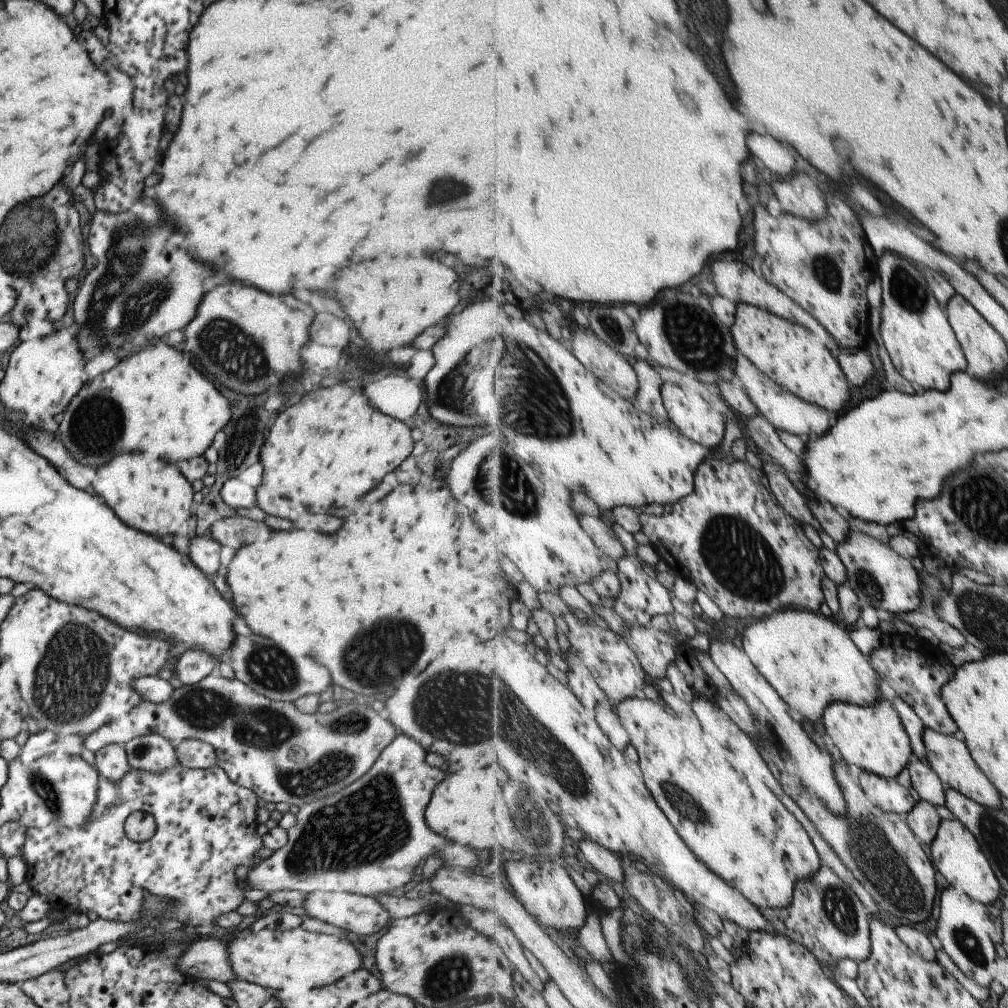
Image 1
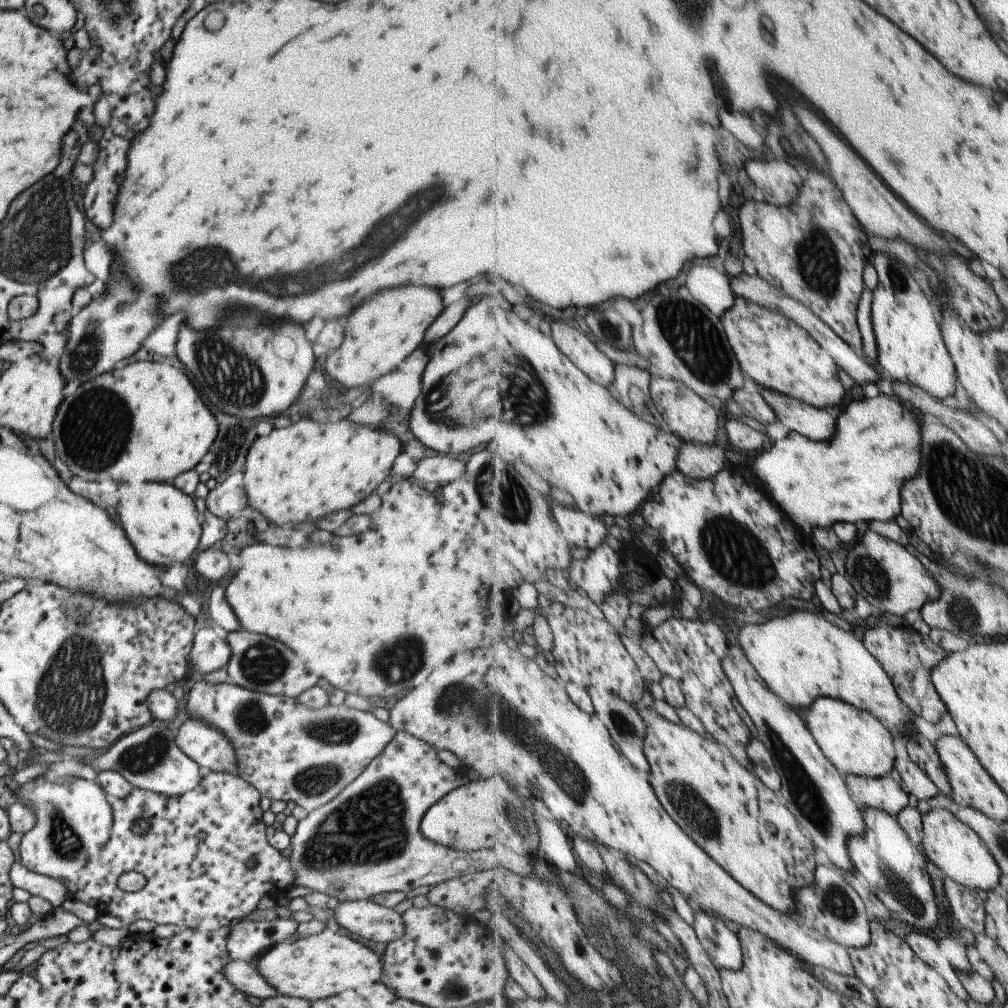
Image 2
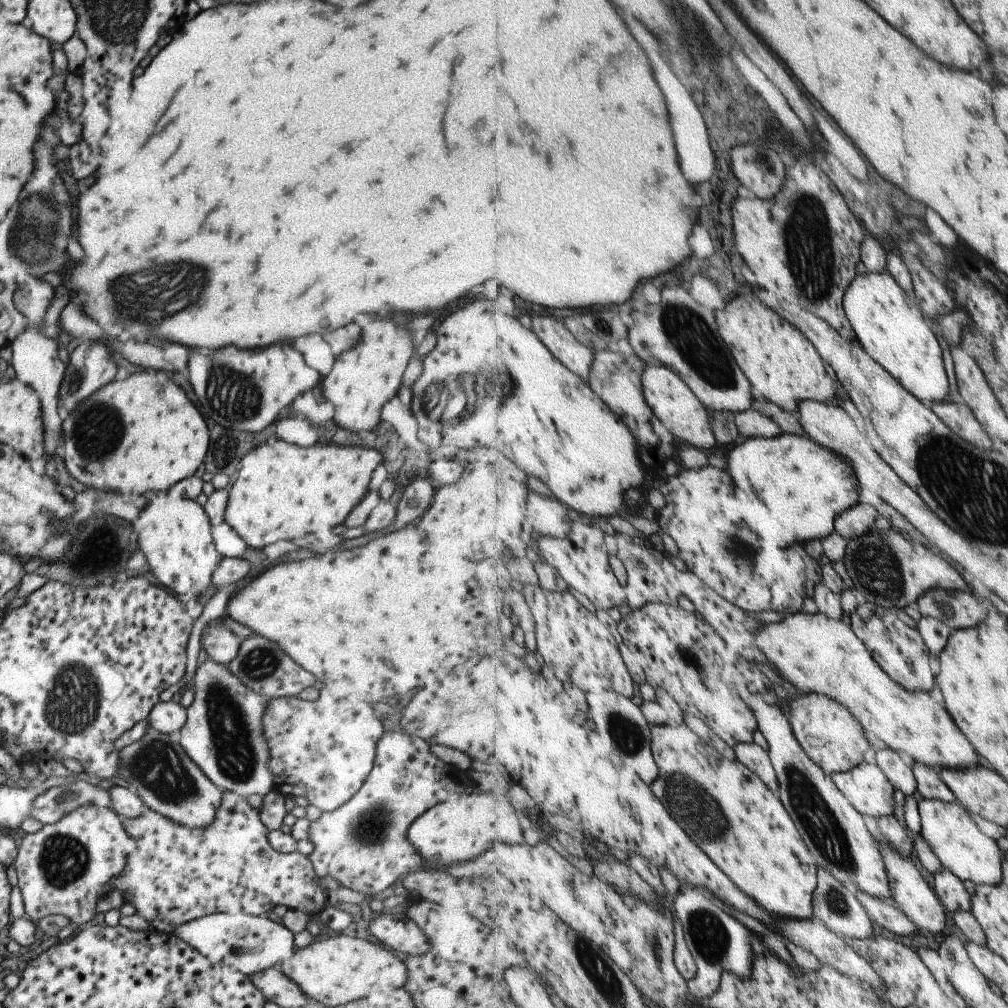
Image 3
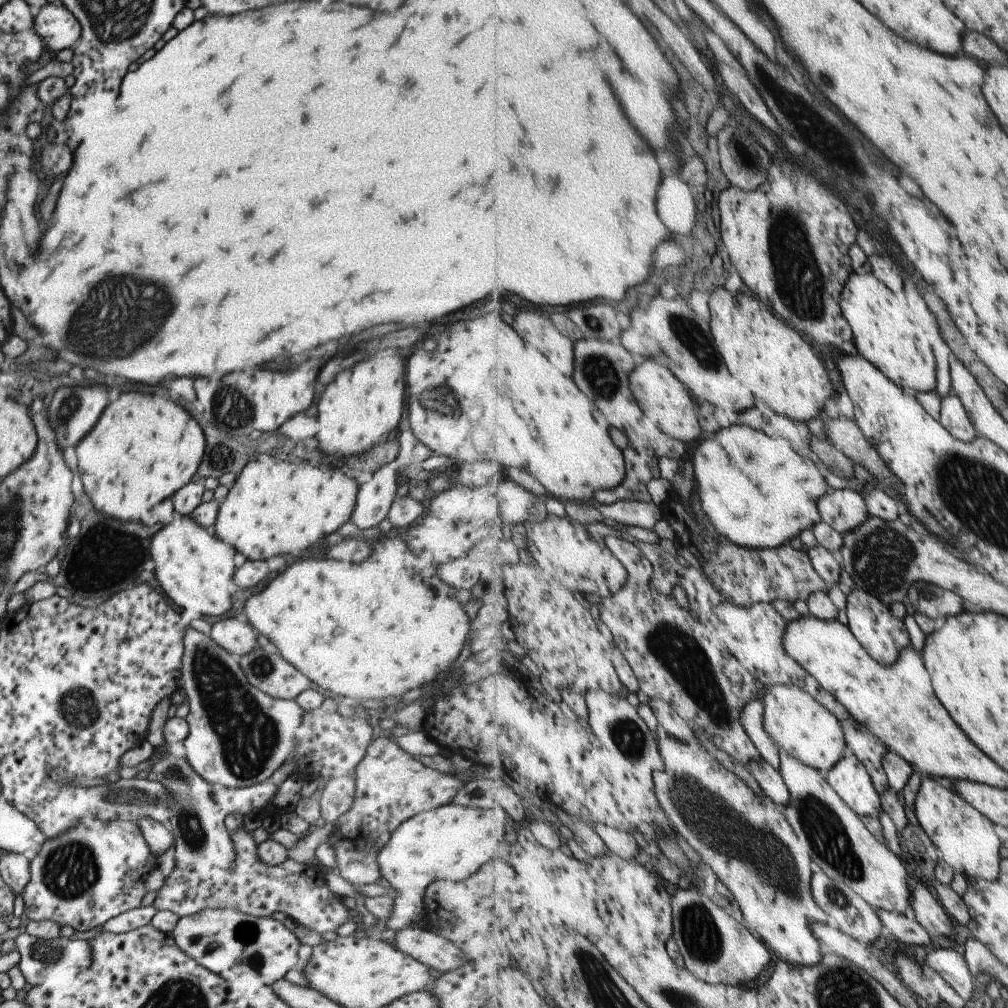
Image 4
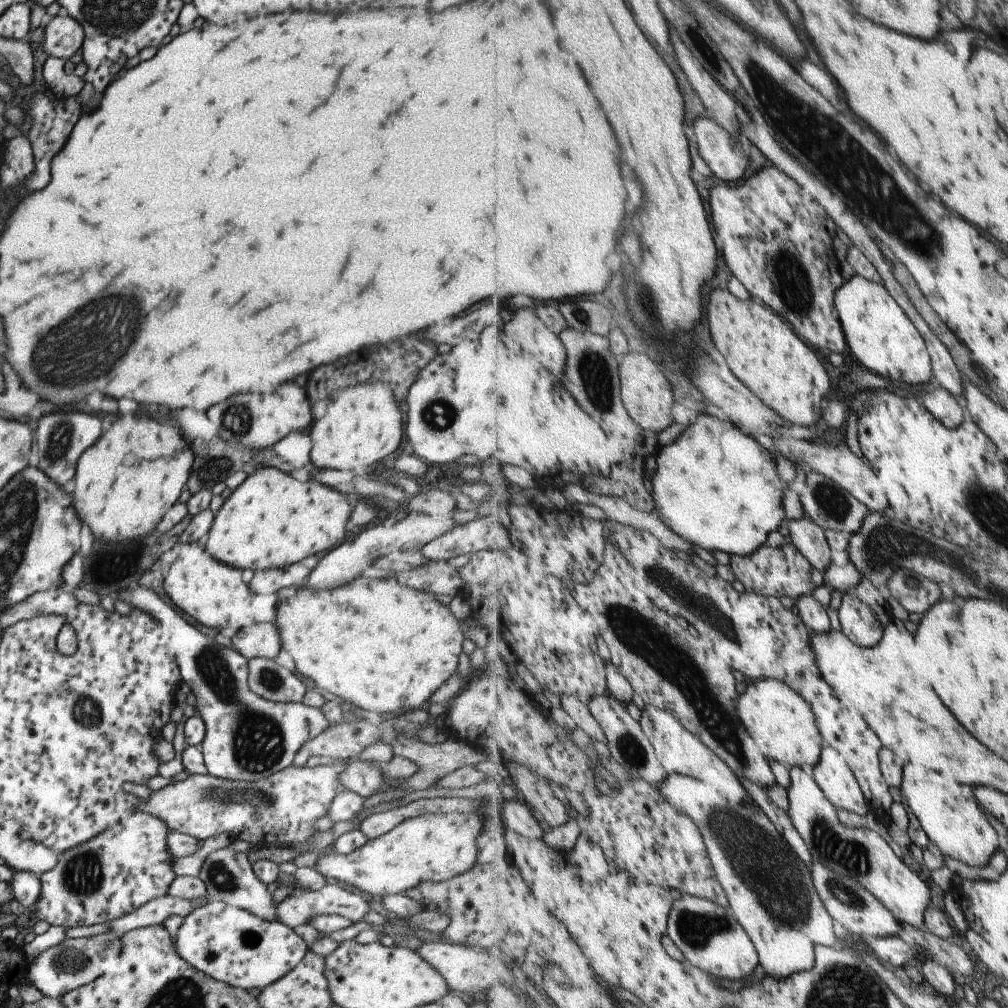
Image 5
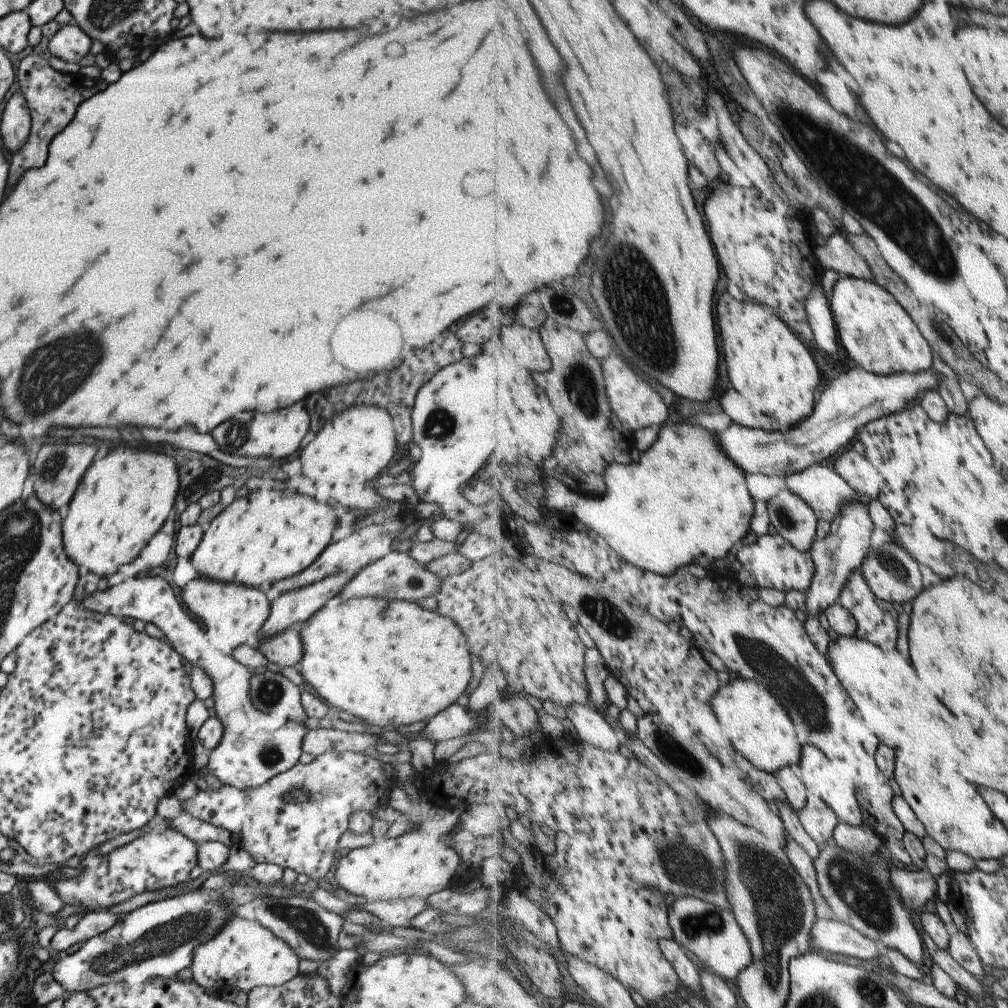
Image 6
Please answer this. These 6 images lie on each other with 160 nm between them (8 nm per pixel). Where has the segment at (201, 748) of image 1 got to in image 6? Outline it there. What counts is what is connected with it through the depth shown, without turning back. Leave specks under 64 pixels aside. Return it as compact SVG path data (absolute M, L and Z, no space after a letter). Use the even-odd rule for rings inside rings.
M161 576L128 579L117 586L104 586L86 596L78 608L115 616L138 619L155 625L167 638L169 647L193 668L201 668L211 678L213 688L212 714L223 724L219 744L209 751L207 772L221 785L237 790L251 790L267 784L271 778L289 770L301 754L301 740L308 732L302 722L285 722L259 712L249 700L251 670L219 651L198 626L179 606L167 580Z

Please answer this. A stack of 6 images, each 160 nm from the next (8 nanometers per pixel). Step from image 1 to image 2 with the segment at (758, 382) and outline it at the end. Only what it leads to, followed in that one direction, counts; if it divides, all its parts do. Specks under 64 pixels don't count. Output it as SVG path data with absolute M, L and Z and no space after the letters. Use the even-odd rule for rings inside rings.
M759 386L763 398L775 411L778 420L790 431L811 438L829 440L839 422L839 408L817 408L798 398Z

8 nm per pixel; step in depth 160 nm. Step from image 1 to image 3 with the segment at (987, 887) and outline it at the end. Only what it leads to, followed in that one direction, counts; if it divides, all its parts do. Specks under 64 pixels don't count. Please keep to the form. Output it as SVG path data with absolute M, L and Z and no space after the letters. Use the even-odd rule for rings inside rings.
M922 799L918 803L918 812L922 819L923 838L929 842L931 850L935 852L935 856L941 860L944 869L953 872L958 878L965 881L972 881L975 884L987 884L990 886L998 886L1002 884L1004 872L1002 865L1004 864L1003 850L999 847L998 840L993 840L983 834L977 824L973 822L973 818L969 816L969 810L965 806L957 804L957 802L943 802L943 800Z

